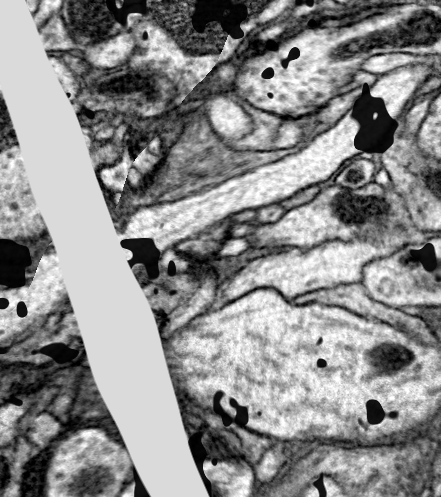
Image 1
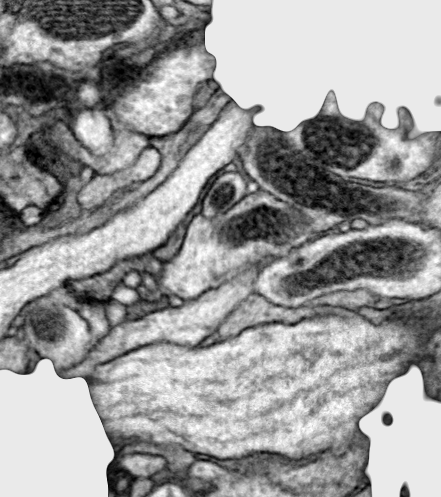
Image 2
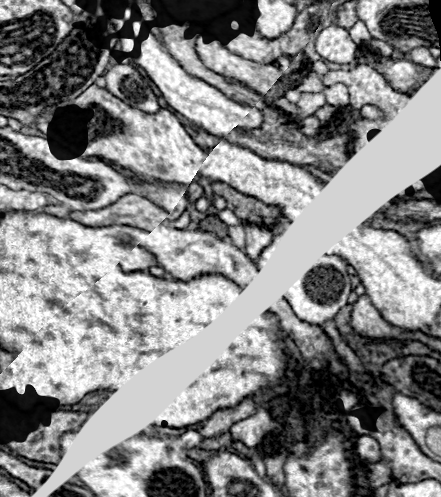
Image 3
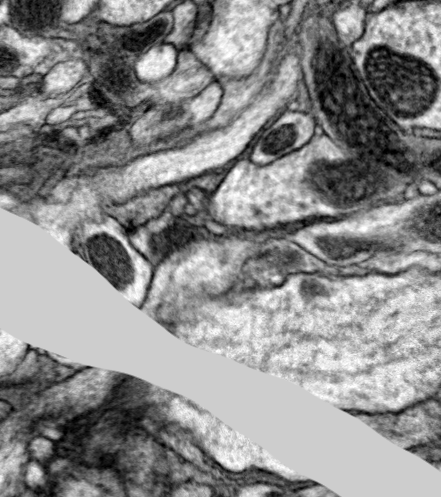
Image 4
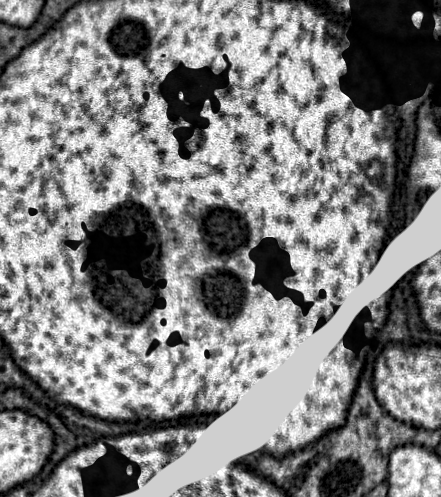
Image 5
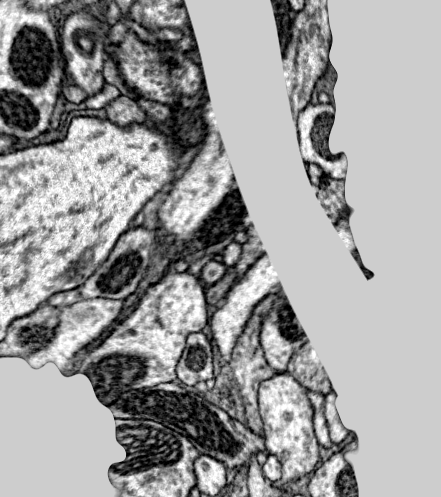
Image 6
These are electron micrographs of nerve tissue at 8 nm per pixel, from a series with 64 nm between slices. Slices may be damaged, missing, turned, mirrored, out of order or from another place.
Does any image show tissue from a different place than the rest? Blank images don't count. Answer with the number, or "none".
5

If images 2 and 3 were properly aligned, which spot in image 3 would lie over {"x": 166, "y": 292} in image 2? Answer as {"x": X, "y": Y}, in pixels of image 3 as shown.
{"x": 189, "y": 212}

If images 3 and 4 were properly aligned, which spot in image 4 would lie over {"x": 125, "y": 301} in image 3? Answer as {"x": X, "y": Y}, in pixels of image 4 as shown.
{"x": 283, "y": 314}

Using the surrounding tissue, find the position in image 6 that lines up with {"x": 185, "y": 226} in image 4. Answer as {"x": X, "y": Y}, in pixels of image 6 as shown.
{"x": 216, "y": 243}

